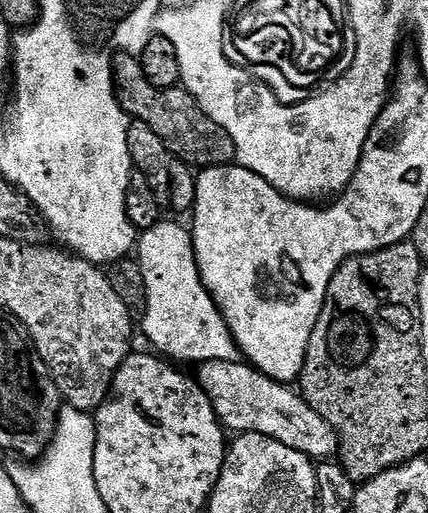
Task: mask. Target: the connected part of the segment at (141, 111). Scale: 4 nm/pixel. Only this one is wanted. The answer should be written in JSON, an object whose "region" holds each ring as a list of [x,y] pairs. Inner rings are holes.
{"region":[[[119,53],[114,60],[116,100],[131,120],[149,124],[165,144],[172,158],[179,158],[192,168],[229,166],[236,161],[235,144],[229,132],[214,123],[201,110],[194,97],[184,88],[174,86],[168,90],[149,84],[143,74],[138,57]]]}

